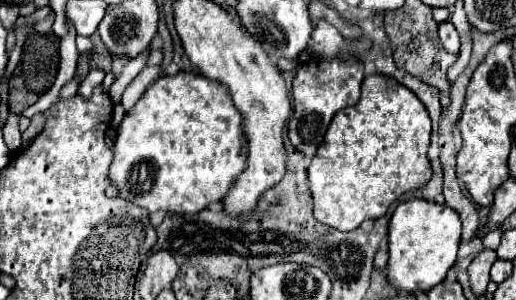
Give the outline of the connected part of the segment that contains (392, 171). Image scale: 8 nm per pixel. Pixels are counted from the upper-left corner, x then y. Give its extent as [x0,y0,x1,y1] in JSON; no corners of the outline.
[309,74,431,232]

